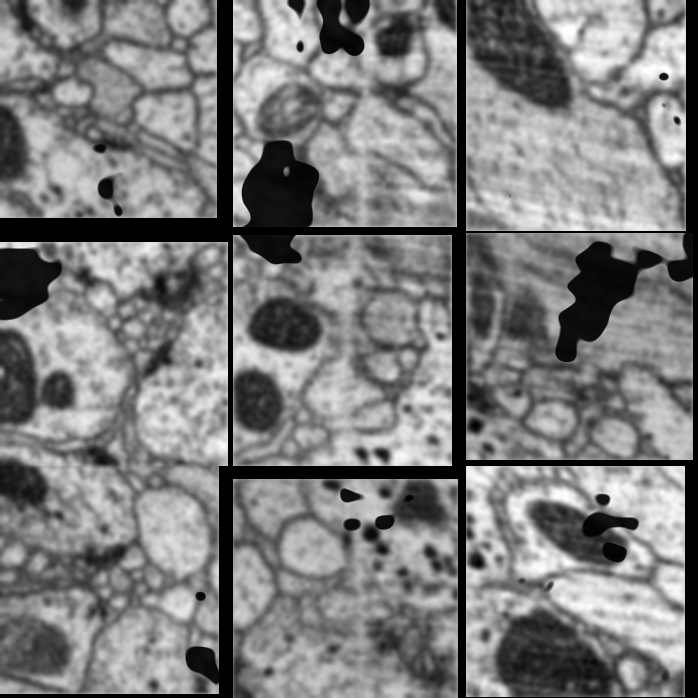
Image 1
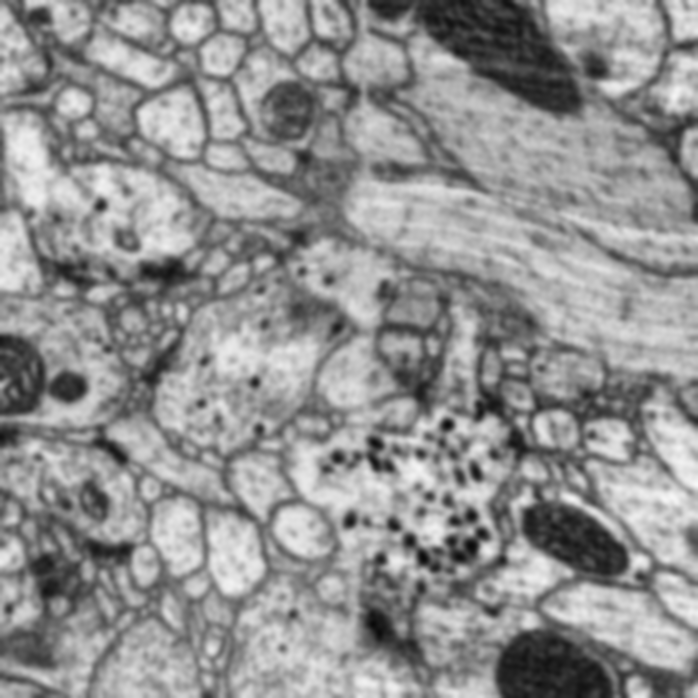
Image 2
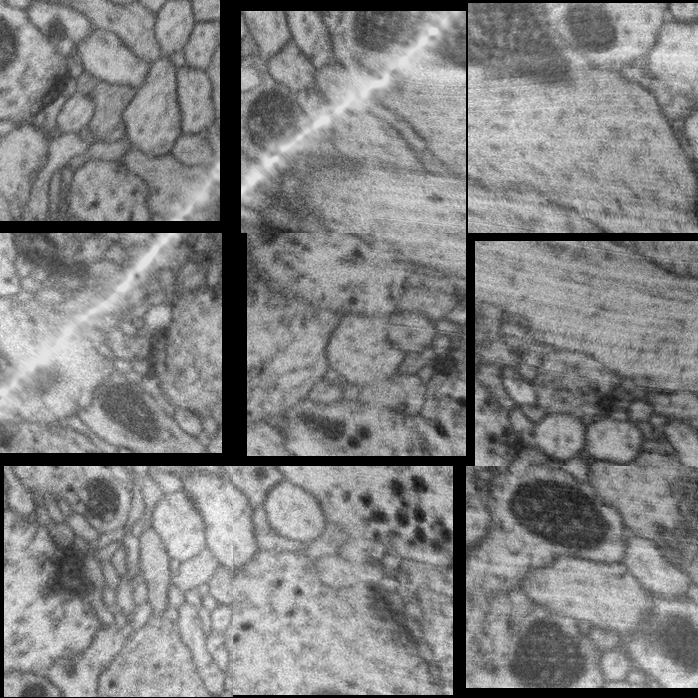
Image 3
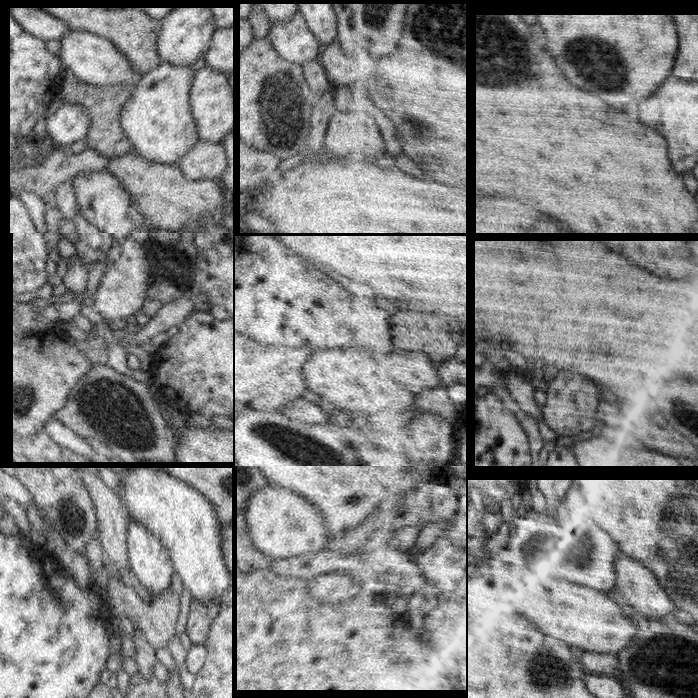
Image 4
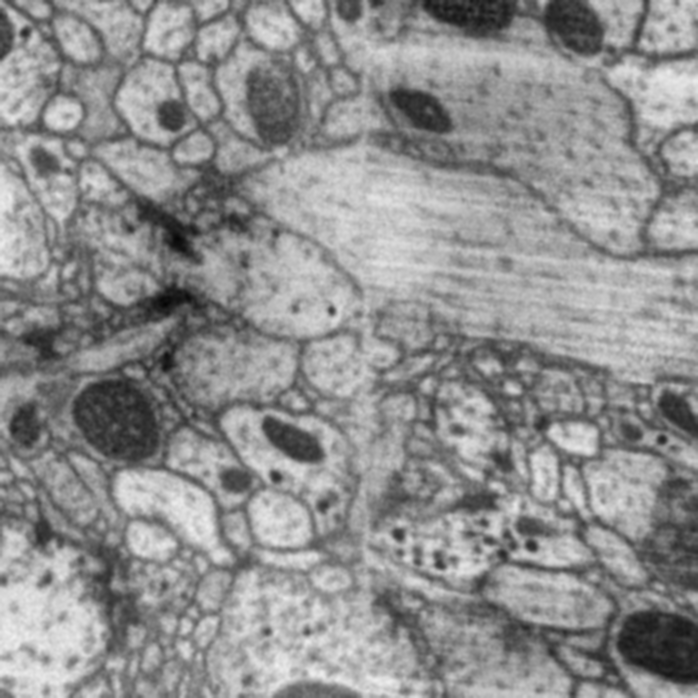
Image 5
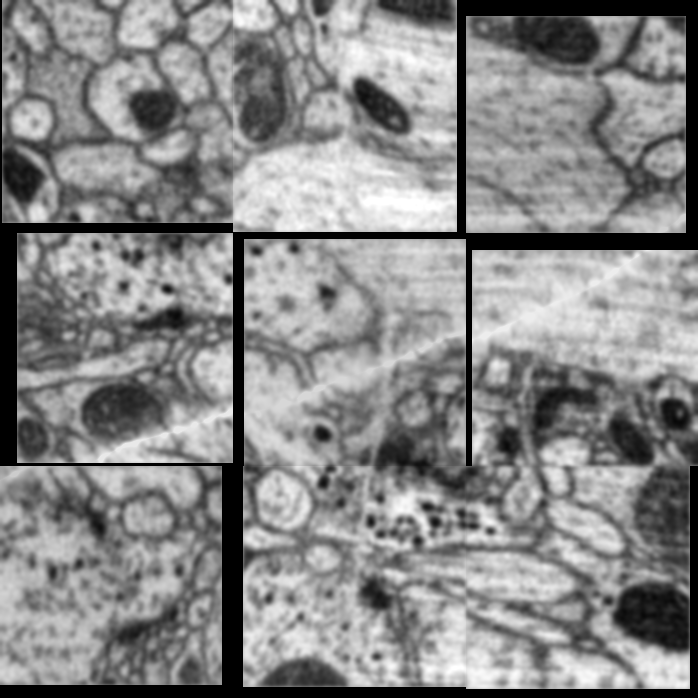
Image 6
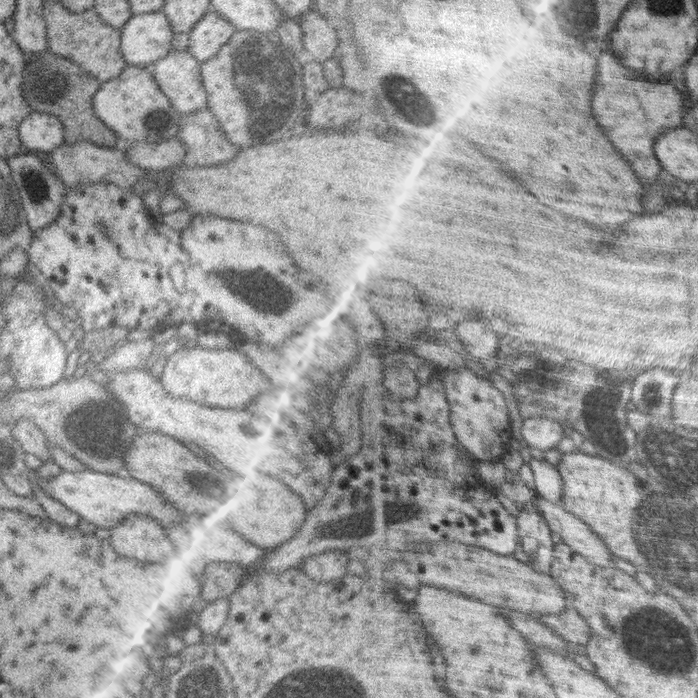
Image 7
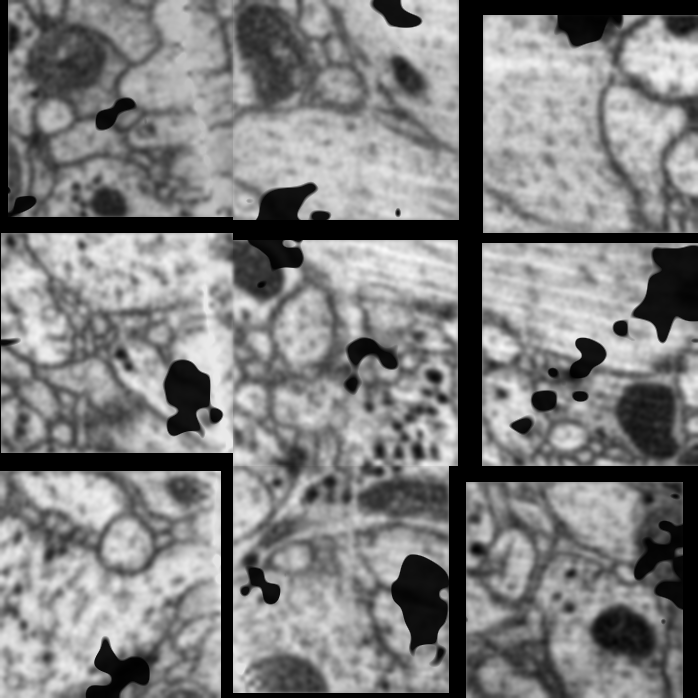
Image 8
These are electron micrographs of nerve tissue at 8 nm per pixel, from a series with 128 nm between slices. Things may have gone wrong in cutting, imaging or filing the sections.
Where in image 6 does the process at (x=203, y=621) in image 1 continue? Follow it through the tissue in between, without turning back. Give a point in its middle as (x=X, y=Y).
(x=209, y=566)

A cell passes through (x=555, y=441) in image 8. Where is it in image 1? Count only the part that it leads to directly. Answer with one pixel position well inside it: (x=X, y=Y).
(x=618, y=436)

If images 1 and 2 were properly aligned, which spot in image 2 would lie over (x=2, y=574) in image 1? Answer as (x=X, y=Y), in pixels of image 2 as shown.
(x=15, y=579)

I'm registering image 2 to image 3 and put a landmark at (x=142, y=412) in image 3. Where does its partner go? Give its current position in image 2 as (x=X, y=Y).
(x=147, y=427)

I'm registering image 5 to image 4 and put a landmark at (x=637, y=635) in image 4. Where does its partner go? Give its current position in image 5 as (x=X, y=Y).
(x=633, y=616)

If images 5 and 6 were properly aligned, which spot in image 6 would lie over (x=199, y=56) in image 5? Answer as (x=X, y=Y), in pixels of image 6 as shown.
(x=193, y=43)

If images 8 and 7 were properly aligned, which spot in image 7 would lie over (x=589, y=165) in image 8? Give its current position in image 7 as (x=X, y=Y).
(x=571, y=147)

